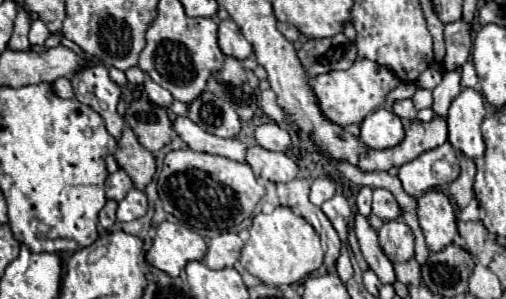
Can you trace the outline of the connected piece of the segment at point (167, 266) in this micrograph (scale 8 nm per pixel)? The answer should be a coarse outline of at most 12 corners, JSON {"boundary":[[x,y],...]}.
{"boundary":[[164,221],[146,261],[178,277],[200,261],[206,241],[186,225]]}

